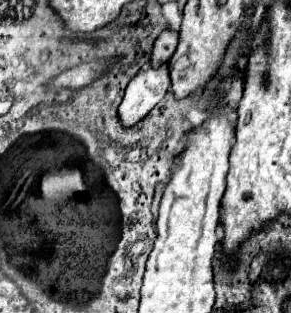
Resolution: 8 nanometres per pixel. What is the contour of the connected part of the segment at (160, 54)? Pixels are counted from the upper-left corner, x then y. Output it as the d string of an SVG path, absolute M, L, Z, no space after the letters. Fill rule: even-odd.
M164 30L158 40L154 42L154 50L152 50L152 60L150 64L154 68L162 66L164 62L168 62L176 50L176 42L178 42L178 34L172 32L172 30Z

